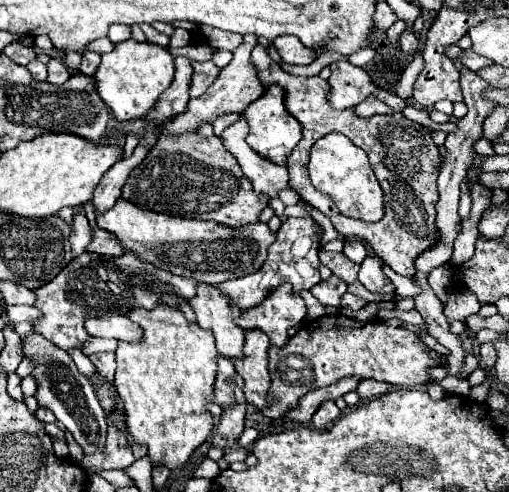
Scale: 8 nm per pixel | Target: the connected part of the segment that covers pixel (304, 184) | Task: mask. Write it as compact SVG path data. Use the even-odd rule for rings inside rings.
M255 46L255 52L251 54L253 64L259 70L259 78L263 86L269 86L273 82L279 82L285 88L285 106L287 110L301 122L303 126L303 138L295 146L293 152L287 159L289 172L289 186L297 190L297 194L309 202L313 208L321 210L333 226L345 236L357 236L365 240L379 258L385 260L387 266L391 266L397 274L413 278L415 276L415 260L433 248L439 240L439 230L435 226L435 204L439 200L439 190L437 190L437 176L439 176L439 166L441 166L441 154L439 148L431 140L431 132L417 124L407 120L403 114L387 114L387 116L371 116L371 118L357 118L353 110L335 110L331 108L327 96L329 96L329 84L321 80L319 76L303 78L303 76L291 76L281 70L277 62L273 62L263 46ZM331 132L341 132L345 134L355 146L365 150L369 156L369 164L387 196L387 212L385 218L367 224L361 220L353 220L343 216L337 206L331 202L327 194L321 194L309 178L307 164L309 164L309 152L311 146L321 138Z

